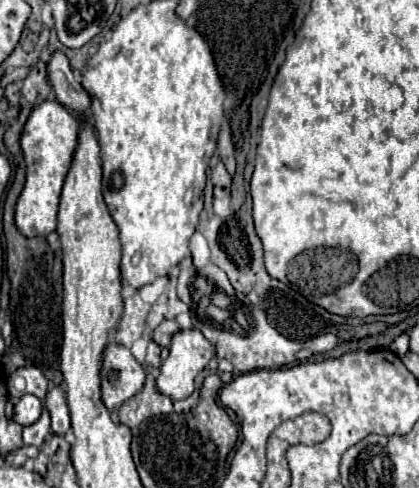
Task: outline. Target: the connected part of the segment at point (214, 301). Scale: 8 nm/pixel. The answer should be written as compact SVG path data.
M207 264L203 270L197 270L195 266L181 268L177 280L177 296L195 312L193 326L199 328L203 336L213 342L213 346L217 348L217 356L229 360L239 372L283 368L295 360L295 352L303 346L309 346L315 352L327 352L337 346L337 338L333 334L323 334L307 344L283 338L273 326L269 326L265 314L259 312L245 294L235 292L229 278L213 264Z

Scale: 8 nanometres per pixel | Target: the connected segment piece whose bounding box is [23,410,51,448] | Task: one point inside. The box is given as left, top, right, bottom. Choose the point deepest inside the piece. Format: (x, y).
(35, 434)

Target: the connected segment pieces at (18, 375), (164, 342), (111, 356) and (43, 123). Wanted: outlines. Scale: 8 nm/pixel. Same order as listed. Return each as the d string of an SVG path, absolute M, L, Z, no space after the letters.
M23 366L9 376L7 388L13 398L21 398L23 394L35 394L37 398L43 400L47 394L47 378L39 368Z
M163 320L155 330L153 330L153 342L159 344L161 348L171 344L171 336L179 330L179 324L175 320Z
M111 342L105 348L101 366L101 392L109 412L115 416L119 406L125 404L125 400L141 392L143 384L145 384L143 366L133 358L129 348Z
M45 100L35 110L31 110L31 116L21 134L21 148L27 164L27 182L15 210L15 224L23 236L47 236L55 230L61 188L71 168L77 140L79 120L57 100Z

